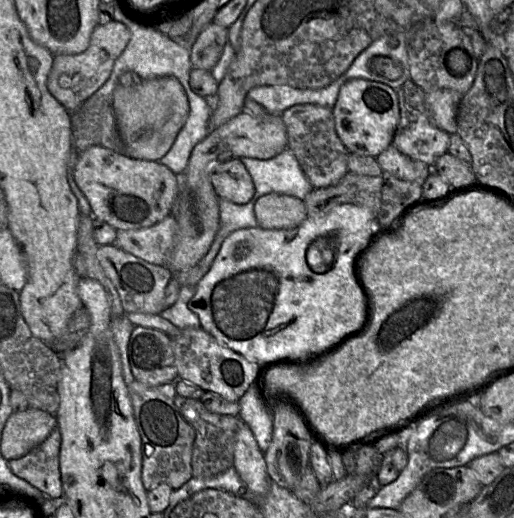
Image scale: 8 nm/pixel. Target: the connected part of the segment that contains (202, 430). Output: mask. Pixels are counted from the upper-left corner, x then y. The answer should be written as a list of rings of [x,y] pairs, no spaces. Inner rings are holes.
[[[176,395],[174,403],[183,418],[195,431],[192,454],[193,476],[211,478],[234,466],[234,445],[238,430],[245,424],[239,416],[221,415],[208,411],[200,399]]]

